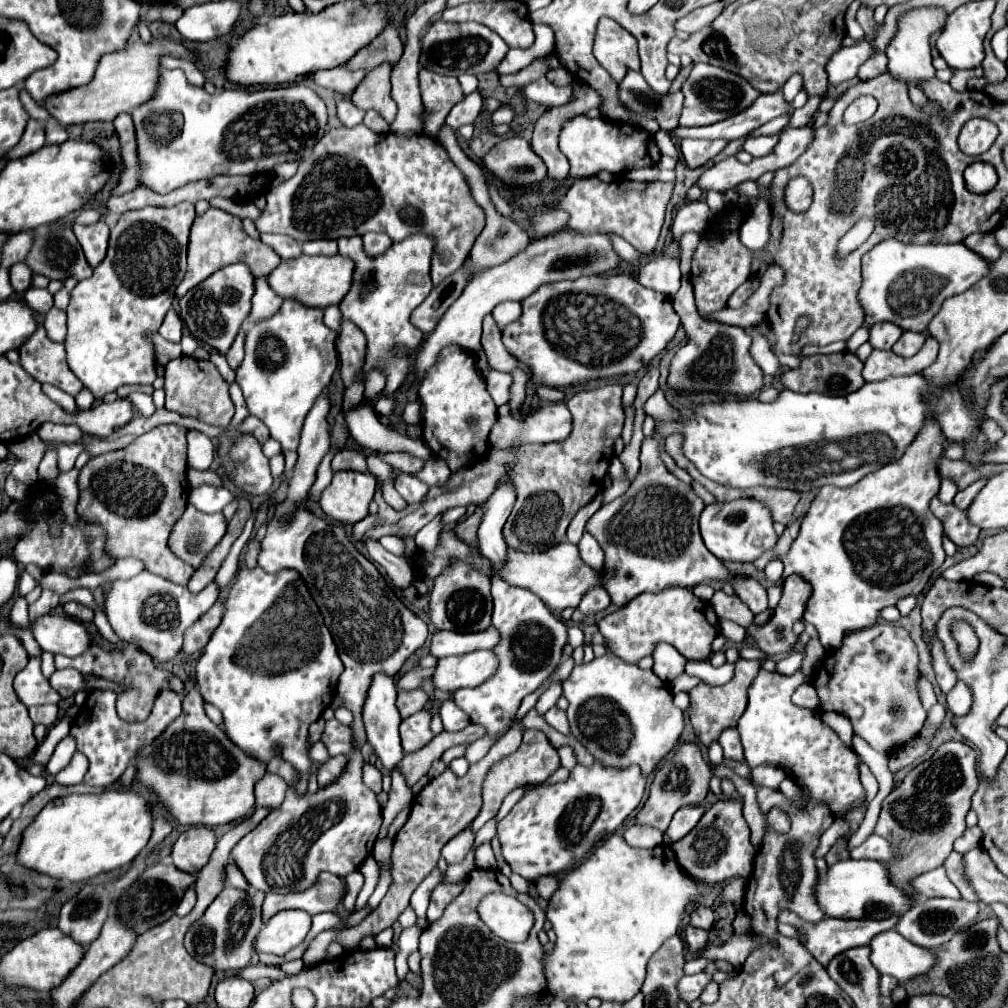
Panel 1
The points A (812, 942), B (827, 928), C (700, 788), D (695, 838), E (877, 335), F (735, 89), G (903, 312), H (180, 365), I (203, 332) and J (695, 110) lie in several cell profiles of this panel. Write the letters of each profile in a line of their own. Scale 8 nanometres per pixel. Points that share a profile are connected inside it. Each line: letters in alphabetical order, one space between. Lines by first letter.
A B
C
D
E
F J
G
H
I

